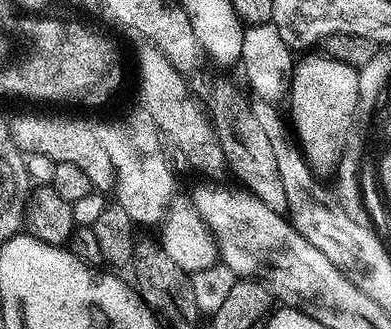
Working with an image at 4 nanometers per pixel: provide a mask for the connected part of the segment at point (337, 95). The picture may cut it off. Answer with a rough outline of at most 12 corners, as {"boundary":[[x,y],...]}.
{"boundary":[[302,55],[287,93],[307,161],[342,146],[358,69]]}

